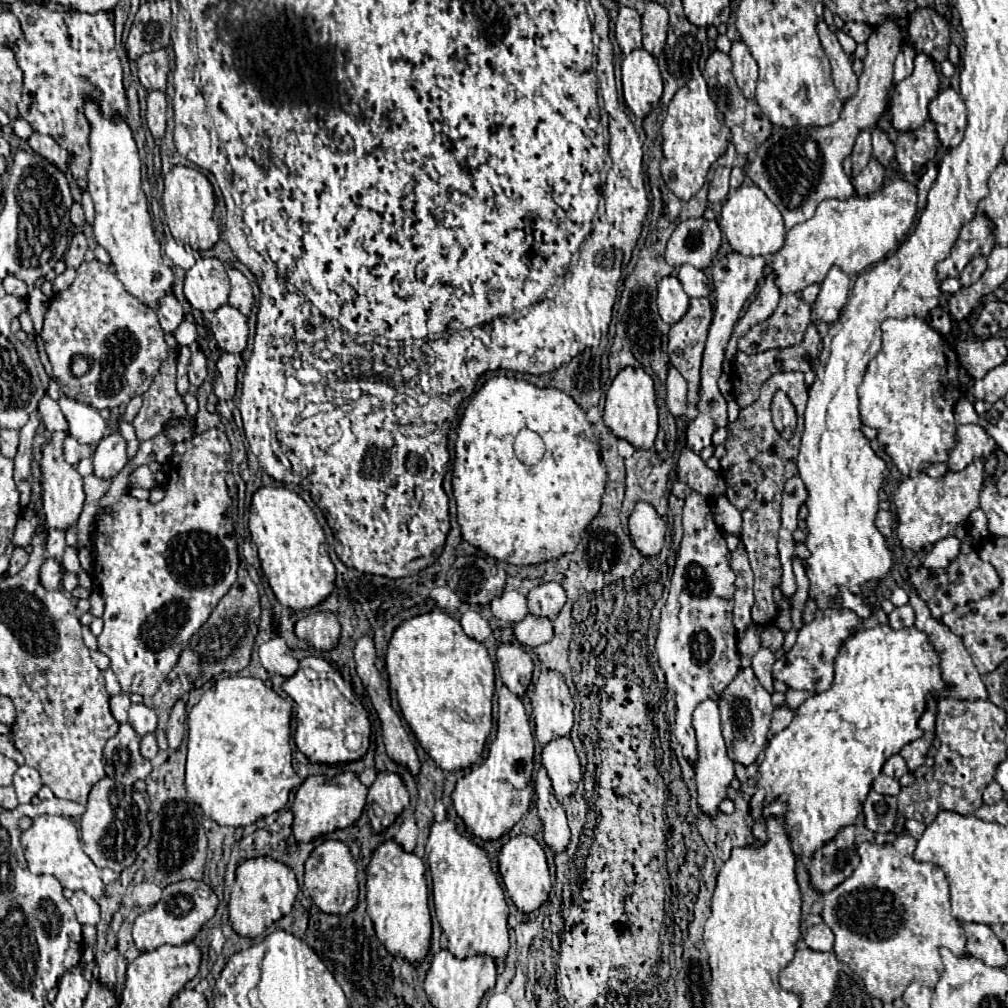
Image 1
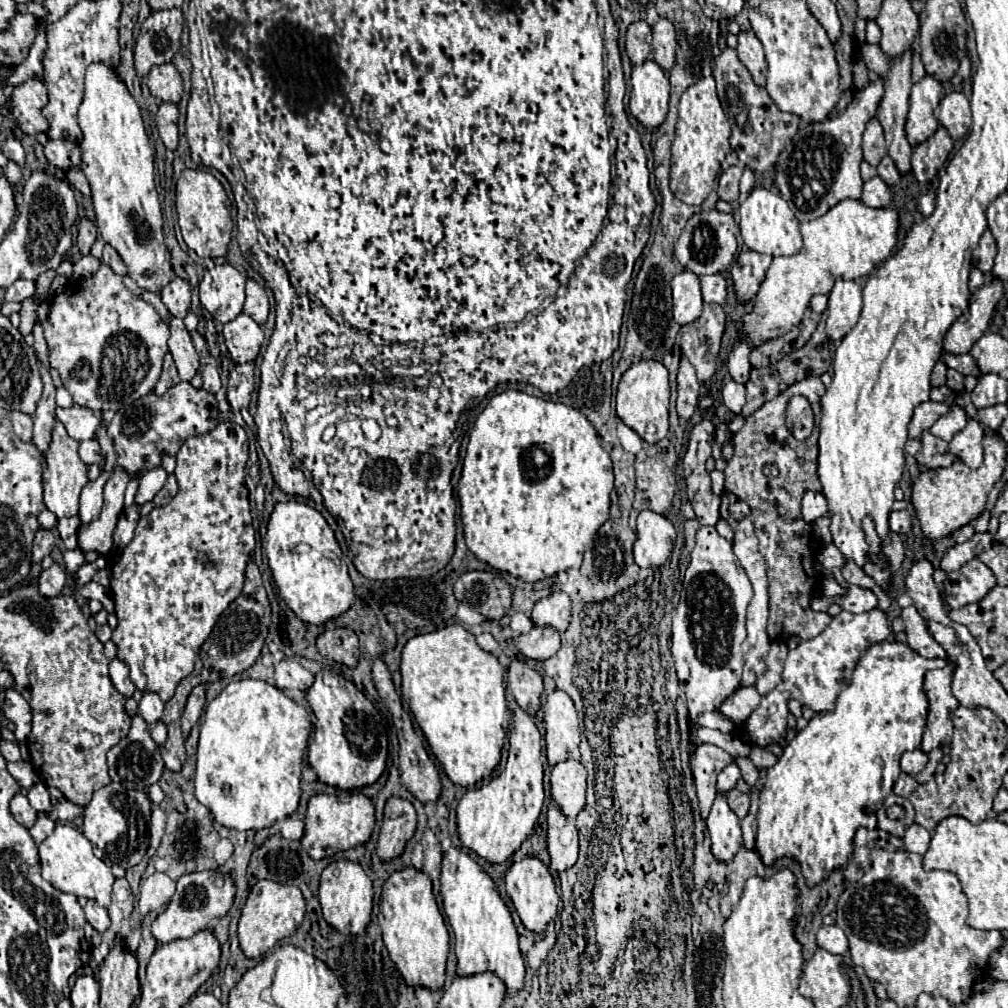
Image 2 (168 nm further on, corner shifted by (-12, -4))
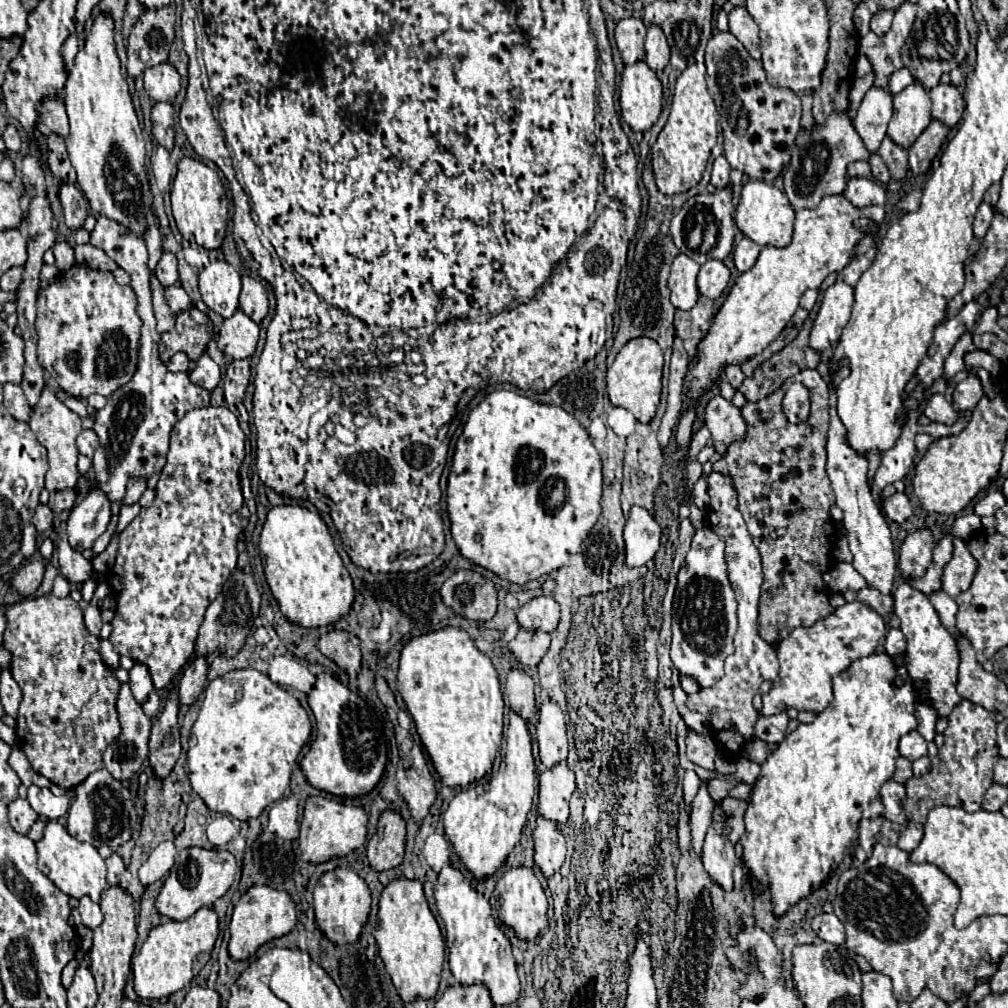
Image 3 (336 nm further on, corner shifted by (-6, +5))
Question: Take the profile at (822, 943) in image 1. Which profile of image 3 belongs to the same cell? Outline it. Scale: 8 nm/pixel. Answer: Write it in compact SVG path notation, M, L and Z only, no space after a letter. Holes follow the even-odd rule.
M825 912L817 914L813 918L813 930L825 942L831 942L831 944L843 944L845 942L843 922L835 914L825 914Z

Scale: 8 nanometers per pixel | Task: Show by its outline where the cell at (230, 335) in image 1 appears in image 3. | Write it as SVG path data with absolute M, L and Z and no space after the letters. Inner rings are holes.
M237 310L231 318L223 322L221 344L217 340L217 346L225 356L241 360L253 356L257 340L259 340L259 326L243 310Z

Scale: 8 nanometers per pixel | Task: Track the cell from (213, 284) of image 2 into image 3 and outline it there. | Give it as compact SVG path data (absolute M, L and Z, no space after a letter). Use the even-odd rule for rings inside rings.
M213 260L199 274L199 290L203 302L223 318L231 318L239 308L239 292L241 292L241 276L239 272L223 262Z

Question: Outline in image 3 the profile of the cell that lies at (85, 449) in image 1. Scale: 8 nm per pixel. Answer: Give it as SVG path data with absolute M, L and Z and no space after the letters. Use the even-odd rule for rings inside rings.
M83 430L79 436L77 436L77 448L81 454L93 458L93 452L95 448L99 446L99 438L95 434L95 430Z

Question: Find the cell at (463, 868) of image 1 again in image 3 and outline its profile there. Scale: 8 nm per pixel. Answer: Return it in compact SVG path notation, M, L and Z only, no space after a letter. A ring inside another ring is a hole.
M445 866L439 872L435 884L435 902L439 916L445 922L445 942L449 948L449 968L453 978L461 986L483 984L487 986L495 1006L507 1006L519 998L519 976L517 964L511 954L511 944L503 930L495 924L491 916L491 906L479 894L471 882L453 866Z

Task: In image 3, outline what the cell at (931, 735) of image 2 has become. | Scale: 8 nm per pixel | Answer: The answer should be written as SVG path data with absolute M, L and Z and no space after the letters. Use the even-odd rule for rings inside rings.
M901 582L893 594L895 614L901 620L901 632L907 638L907 670L917 684L919 696L923 700L931 700L937 708L939 716L949 716L951 710L963 700L957 694L957 668L959 668L959 652L957 642L943 628L937 610L929 602L929 596L911 588L907 582Z

